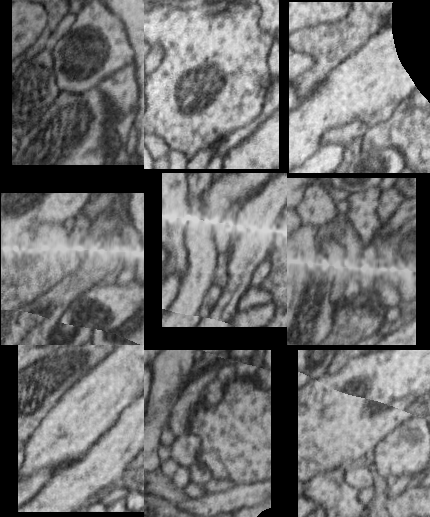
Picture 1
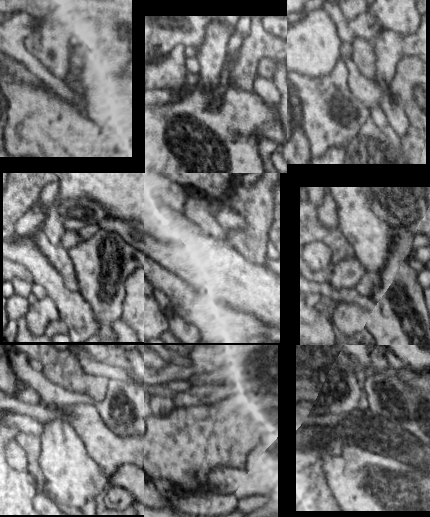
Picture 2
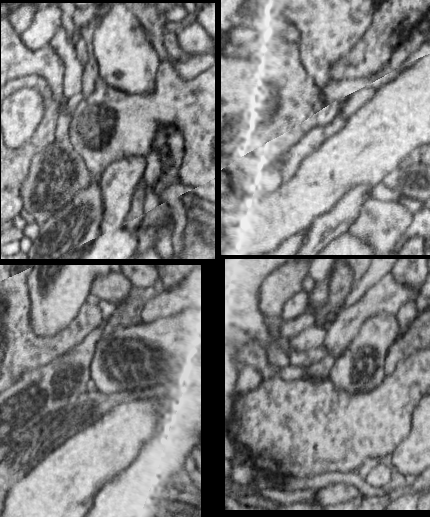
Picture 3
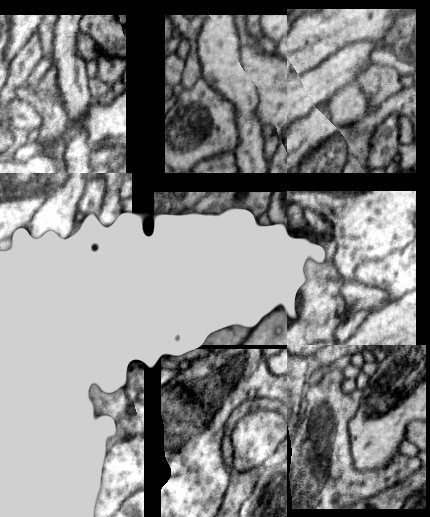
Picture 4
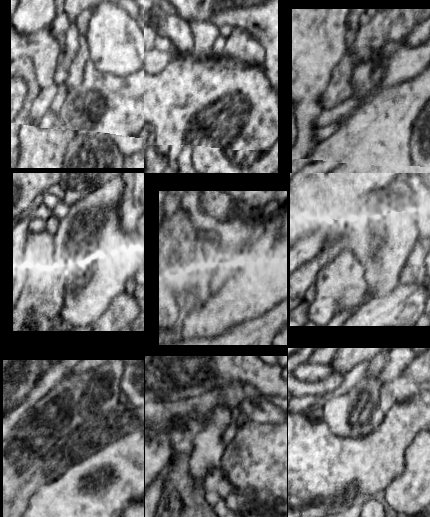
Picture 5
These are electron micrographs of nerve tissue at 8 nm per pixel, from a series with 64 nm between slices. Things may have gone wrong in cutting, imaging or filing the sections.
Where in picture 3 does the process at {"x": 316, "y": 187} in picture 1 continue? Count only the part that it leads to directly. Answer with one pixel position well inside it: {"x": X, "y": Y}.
{"x": 383, "y": 230}

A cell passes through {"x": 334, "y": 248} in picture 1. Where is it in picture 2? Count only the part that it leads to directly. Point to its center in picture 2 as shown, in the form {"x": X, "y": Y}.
{"x": 44, "y": 312}

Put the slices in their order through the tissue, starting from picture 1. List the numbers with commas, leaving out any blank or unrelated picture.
1, 4, 3, 5, 2

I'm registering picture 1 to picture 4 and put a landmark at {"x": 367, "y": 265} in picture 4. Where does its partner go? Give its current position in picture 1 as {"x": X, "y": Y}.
{"x": 305, "y": 33}

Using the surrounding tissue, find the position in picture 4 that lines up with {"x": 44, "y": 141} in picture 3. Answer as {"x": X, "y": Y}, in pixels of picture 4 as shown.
{"x": 275, "y": 465}

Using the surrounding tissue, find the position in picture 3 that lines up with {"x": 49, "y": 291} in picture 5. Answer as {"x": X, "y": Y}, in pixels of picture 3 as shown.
{"x": 11, "y": 310}

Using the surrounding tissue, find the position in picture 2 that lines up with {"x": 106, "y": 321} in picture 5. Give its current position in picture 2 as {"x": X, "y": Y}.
{"x": 390, "y": 357}

